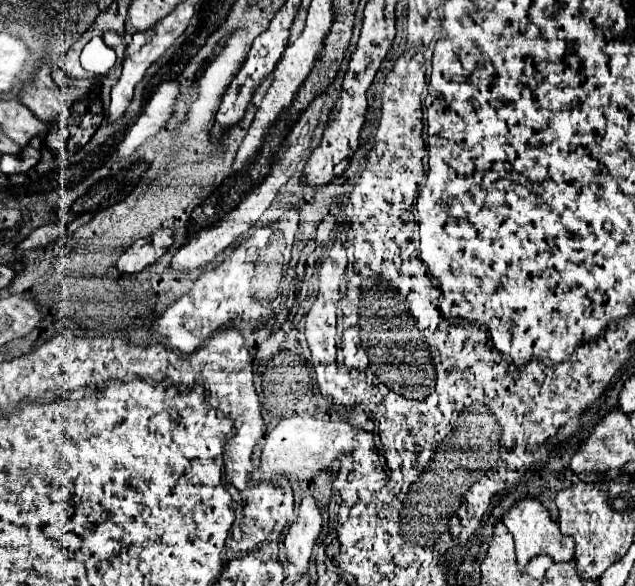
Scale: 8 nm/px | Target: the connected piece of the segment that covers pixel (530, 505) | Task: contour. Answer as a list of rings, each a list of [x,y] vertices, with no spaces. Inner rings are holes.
[[[522,499],[518,501],[506,515],[502,521],[508,531],[514,537],[514,545],[516,545],[516,557],[518,557],[518,569],[526,569],[530,559],[536,555],[550,555],[556,563],[568,563],[574,559],[574,541],[568,535],[562,535],[558,525],[550,519],[550,513],[544,509],[544,505],[536,499]]]

